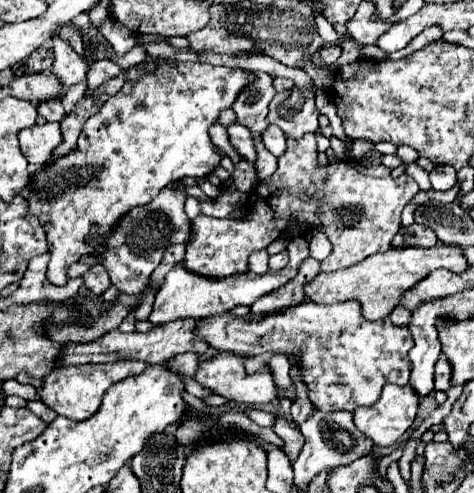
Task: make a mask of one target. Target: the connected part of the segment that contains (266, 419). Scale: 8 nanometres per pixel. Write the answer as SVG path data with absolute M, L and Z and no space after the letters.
M247 408L245 414L257 424L257 426L271 426L275 416L271 412L265 412L265 410L257 410L257 408Z

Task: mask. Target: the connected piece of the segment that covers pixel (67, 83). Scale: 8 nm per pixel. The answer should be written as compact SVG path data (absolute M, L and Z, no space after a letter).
M55 38L55 62L51 66L51 72L61 80L65 88L71 88L79 82L87 80L89 66L85 60L61 38Z

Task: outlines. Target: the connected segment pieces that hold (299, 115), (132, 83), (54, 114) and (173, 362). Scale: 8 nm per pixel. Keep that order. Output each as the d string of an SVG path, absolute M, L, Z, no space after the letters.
M295 86L293 90L285 90L275 94L269 104L267 122L277 124L287 138L301 138L307 132L317 132L319 110L315 106L315 94Z
M159 60L155 70L147 70L143 64L127 68L127 82L123 88L103 104L99 114L85 122L77 150L55 160L55 164L43 172L35 172L31 178L31 194L27 196L29 210L47 230L51 250L47 278L57 286L63 286L67 282L69 264L77 262L83 254L95 254L95 248L87 244L93 224L99 224L97 234L103 236L115 226L127 208L151 202L169 182L207 176L213 168L217 168L221 164L221 154L209 136L209 128L217 124L219 112L231 108L237 96L255 80L257 76L249 70L201 62Z
M51 98L51 100L45 100L45 102L39 102L37 104L37 110L43 118L47 118L49 122L61 122L63 120L63 104L61 104L61 98Z
M209 346L207 351L203 354L194 352L179 354L169 361L169 367L171 370L175 370L175 372L179 372L181 375L193 376L200 362L212 359L217 353L217 349Z

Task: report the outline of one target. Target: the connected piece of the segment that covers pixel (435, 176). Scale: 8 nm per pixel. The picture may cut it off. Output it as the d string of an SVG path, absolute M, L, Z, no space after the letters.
M435 166L433 172L429 174L431 178L431 184L435 190L451 190L455 184L457 184L457 172L455 168L447 168L447 166Z

